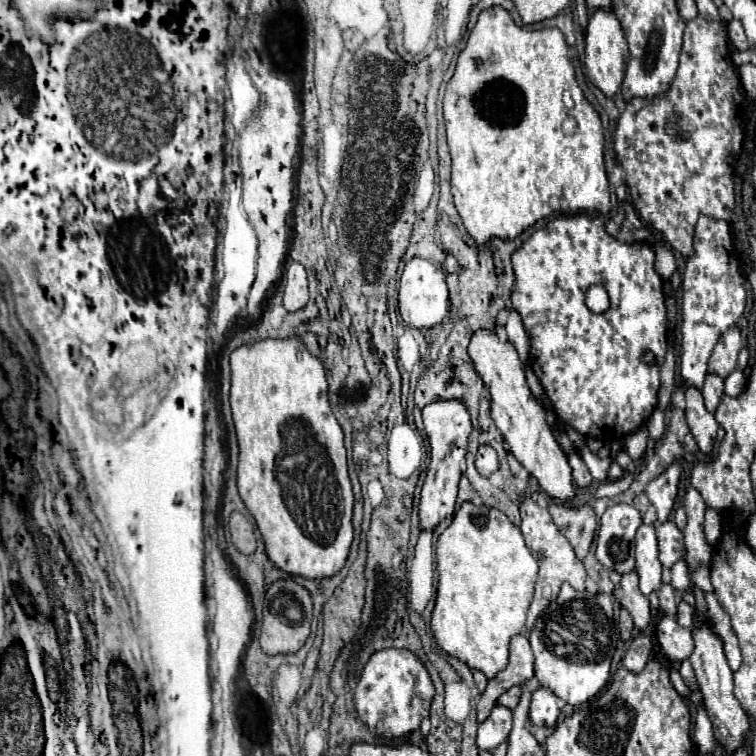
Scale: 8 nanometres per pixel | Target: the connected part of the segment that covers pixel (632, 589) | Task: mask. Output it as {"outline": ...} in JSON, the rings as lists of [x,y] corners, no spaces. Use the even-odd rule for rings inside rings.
{"outline":[[[632,570],[628,574],[622,574],[620,590],[622,590],[620,604],[634,618],[634,626],[638,630],[644,630],[648,626],[648,622],[650,622],[650,602],[638,590],[638,574],[636,574],[636,570]]]}

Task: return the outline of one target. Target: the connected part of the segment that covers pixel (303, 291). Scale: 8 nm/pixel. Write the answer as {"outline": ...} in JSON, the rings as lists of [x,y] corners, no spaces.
{"outline":[[[288,262],[284,280],[284,308],[288,312],[298,312],[308,304],[308,282],[304,266]]]}

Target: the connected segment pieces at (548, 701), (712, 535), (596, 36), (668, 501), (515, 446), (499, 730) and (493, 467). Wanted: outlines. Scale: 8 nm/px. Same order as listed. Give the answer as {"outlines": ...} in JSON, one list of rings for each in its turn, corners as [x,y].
{"outlines":[[[[538,688],[532,694],[530,720],[536,726],[554,726],[560,716],[560,702],[548,688]]],[[[706,510],[706,520],[704,520],[704,534],[706,534],[706,542],[714,544],[720,534],[722,534],[722,516],[716,510]]],[[[596,10],[590,16],[588,28],[586,28],[586,70],[594,86],[598,86],[606,98],[614,98],[614,94],[620,90],[624,70],[626,70],[626,58],[628,58],[628,46],[620,28],[618,18],[614,12],[604,12]]],[[[676,460],[648,484],[648,498],[658,510],[658,522],[668,520],[678,492],[678,482],[680,482],[680,462]]],[[[478,330],[468,346],[468,354],[474,362],[476,372],[482,376],[484,384],[490,390],[490,408],[492,418],[504,436],[504,440],[510,446],[510,452],[514,458],[528,470],[530,476],[534,476],[540,484],[540,488],[554,500],[570,502],[576,496],[572,468],[568,464],[566,454],[560,450],[548,422],[546,422],[546,410],[540,404],[538,398],[532,396],[526,378],[524,368],[518,362],[518,354],[510,342],[500,342],[496,332],[492,330]]],[[[494,706],[492,714],[478,726],[476,744],[480,750],[496,750],[502,742],[508,740],[512,730],[512,712],[504,706]]],[[[480,446],[478,448],[478,454],[476,454],[476,470],[484,478],[488,478],[490,474],[494,474],[498,470],[498,456],[496,456],[496,450],[492,446]]]]}

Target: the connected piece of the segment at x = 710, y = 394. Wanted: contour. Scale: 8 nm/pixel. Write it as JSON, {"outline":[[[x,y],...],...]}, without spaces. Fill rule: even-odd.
{"outline":[[[706,374],[706,380],[704,380],[704,388],[702,388],[702,396],[704,396],[704,402],[706,402],[706,408],[710,412],[716,410],[720,398],[724,394],[724,380],[718,376],[718,374]]]}

